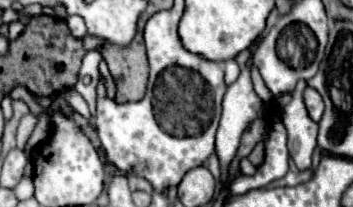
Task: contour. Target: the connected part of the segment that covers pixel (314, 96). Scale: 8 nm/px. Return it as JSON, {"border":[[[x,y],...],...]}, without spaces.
{"border":[[[306,86],[306,90],[304,90],[304,106],[306,106],[306,110],[308,110],[308,116],[310,116],[314,122],[318,122],[318,120],[322,118],[324,102],[322,102],[320,94],[318,94],[314,88],[310,88],[310,86]]]}

